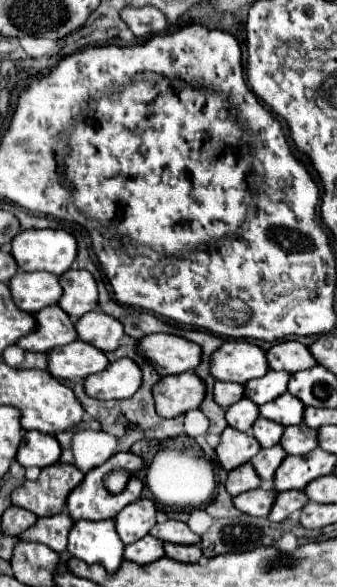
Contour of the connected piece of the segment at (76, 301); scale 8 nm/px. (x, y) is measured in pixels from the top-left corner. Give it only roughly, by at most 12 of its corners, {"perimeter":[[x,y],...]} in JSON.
{"perimeter":[[89,271],[59,277],[57,305],[71,319],[97,309],[97,283]]}

